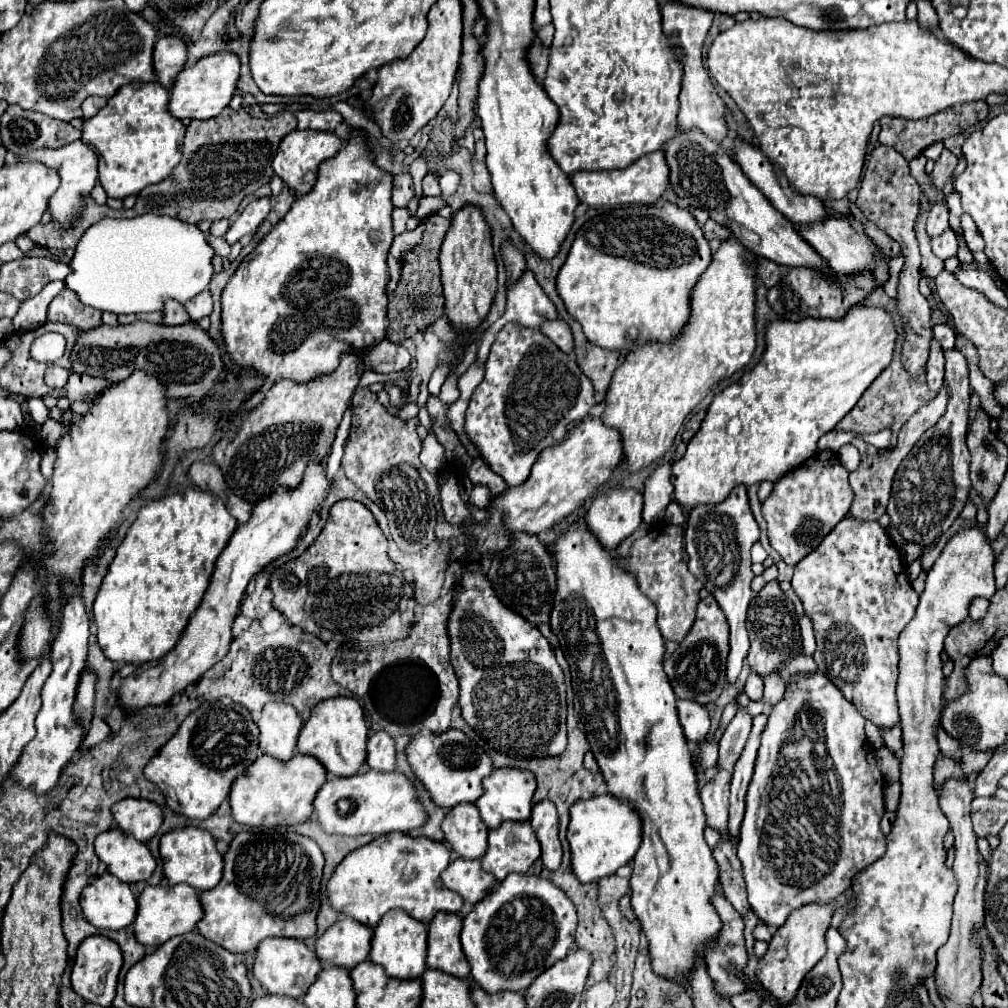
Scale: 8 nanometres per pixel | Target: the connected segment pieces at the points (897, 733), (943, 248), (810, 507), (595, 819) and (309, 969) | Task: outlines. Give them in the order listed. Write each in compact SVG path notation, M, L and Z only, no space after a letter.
M898 724L894 728L888 728L888 748L892 752L902 750L902 730L900 730Z
M948 228L940 236L932 238L932 252L938 258L942 258L942 260L946 260L950 256L956 256L956 252L958 252L958 240L956 240L956 234L954 234L952 228Z
M818 452L796 470L776 480L774 490L762 502L762 516L768 522L770 546L782 556L788 566L798 564L808 556L822 538L846 516L854 492L848 484L848 470L840 464L836 452Z
M610 794L594 796L590 800L578 800L574 808L570 808L570 826L566 832L570 844L570 862L576 878L580 882L598 882L606 876L616 874L618 868L626 866L642 840L640 820L630 804L618 800Z
M266 938L256 948L256 958L252 966L254 978L262 984L268 994L276 996L290 996L302 998L306 990L314 984L318 972L322 970L320 960L316 958L314 950L310 950L302 940L294 938Z

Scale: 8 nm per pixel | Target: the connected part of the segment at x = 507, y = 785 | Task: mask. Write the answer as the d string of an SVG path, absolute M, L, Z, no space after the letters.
M496 768L492 770L486 780L482 780L484 794L474 802L482 822L488 828L498 828L504 820L524 822L530 818L532 810L532 794L536 790L536 778L528 770L516 770L516 768Z

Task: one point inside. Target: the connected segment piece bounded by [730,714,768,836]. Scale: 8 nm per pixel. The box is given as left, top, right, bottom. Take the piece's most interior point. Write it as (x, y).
(743, 771)

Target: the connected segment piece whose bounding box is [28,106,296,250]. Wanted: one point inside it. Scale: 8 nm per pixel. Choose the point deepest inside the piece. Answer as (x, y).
(223, 160)

